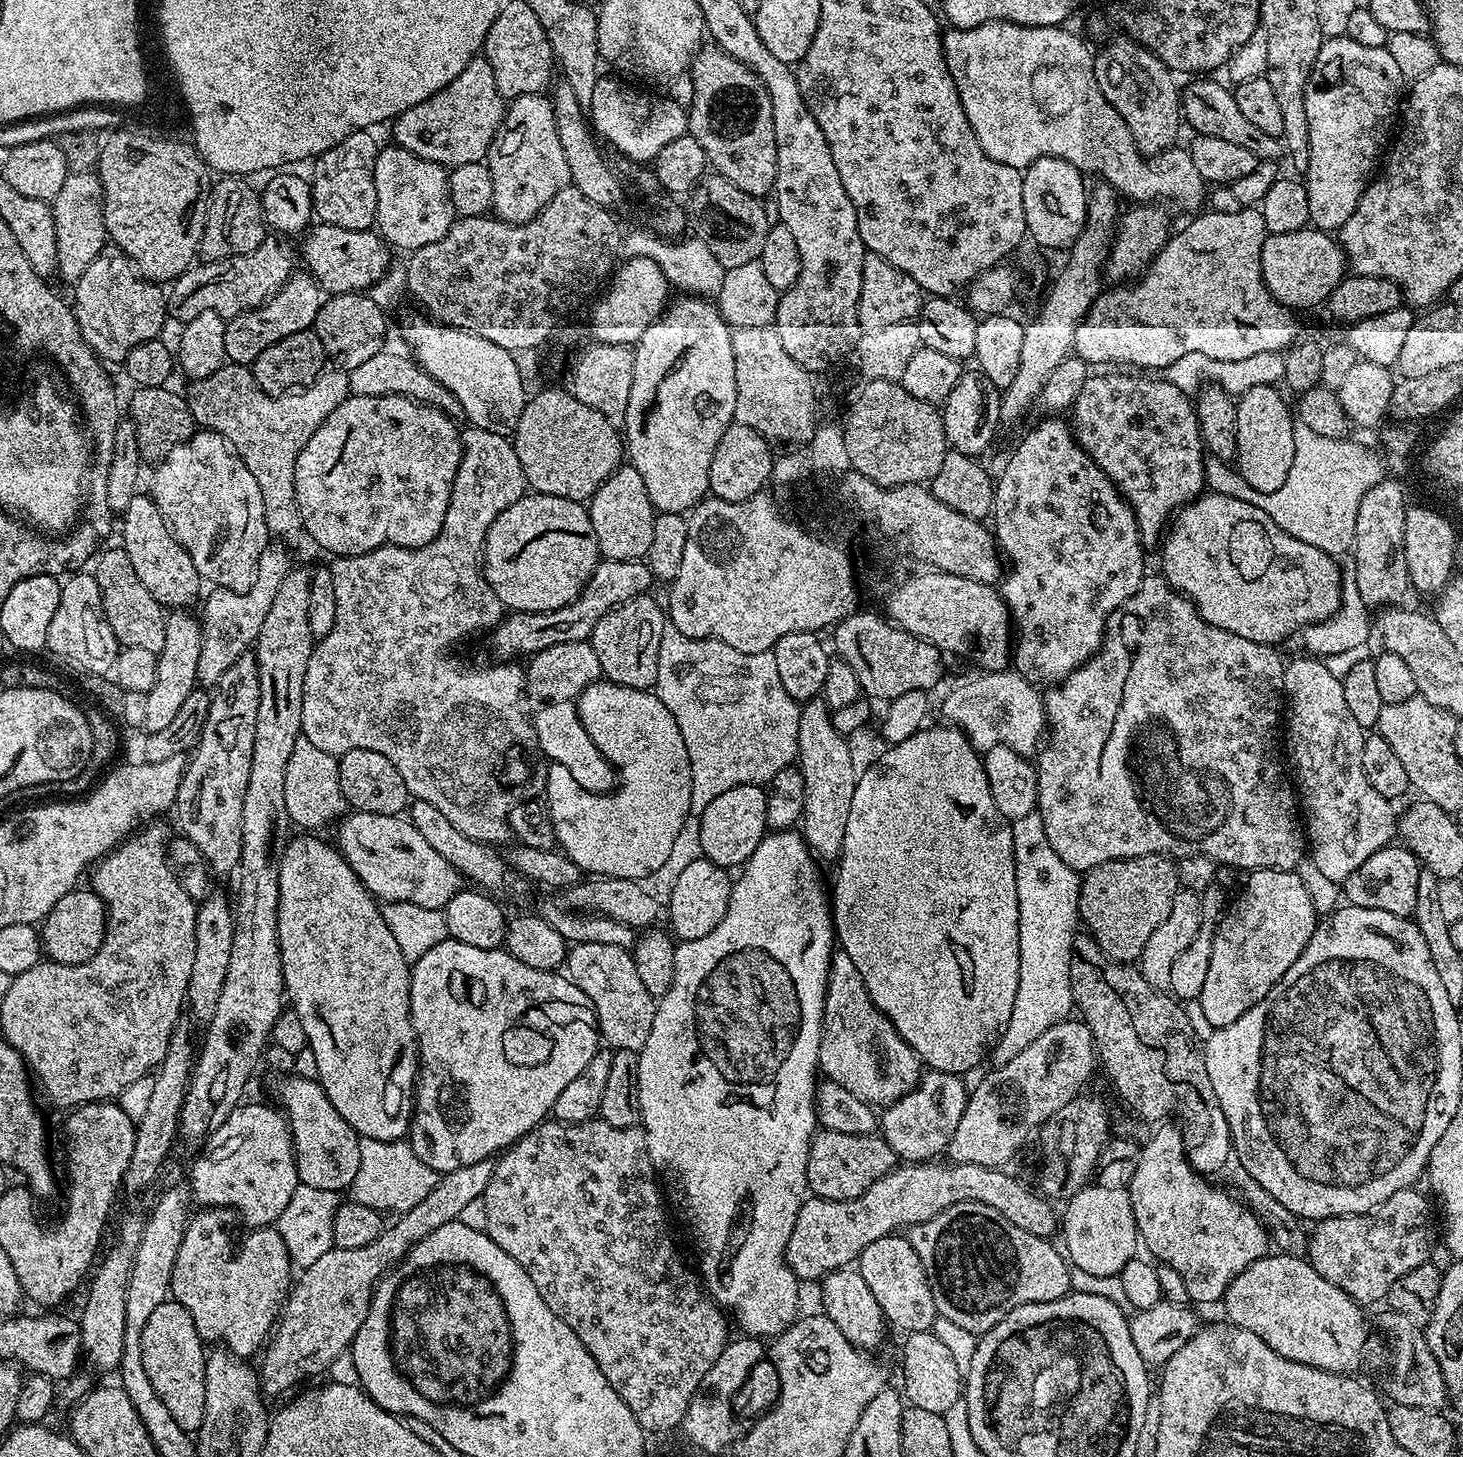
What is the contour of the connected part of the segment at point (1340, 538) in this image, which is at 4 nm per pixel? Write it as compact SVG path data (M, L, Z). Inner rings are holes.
M1299 420L1294 422L1294 459L1285 482L1276 491L1254 490L1240 472L1227 461L1208 456L1204 461L1207 489L1224 497L1250 502L1266 511L1280 529L1331 556L1353 549L1356 541L1358 508L1368 490L1388 474L1388 466L1379 451L1372 451L1349 439L1334 440L1315 433Z

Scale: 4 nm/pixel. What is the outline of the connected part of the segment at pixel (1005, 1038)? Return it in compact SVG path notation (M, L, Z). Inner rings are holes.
M1039 811L1011 821L1011 825L1014 838L1016 885L1018 886L1018 994L1014 994L1014 1010L1010 1014L1010 1022L1004 1027L998 1043L990 1052L991 1059L996 1059L997 1065L1010 1062L1014 1054L1026 1050L1026 1046L1030 1046L1034 1038L1046 1034L1050 1026L1067 1020L1073 1015L1070 958L1072 957L1072 943L1078 935L1078 921L1080 920L1081 873L1068 868L1066 862L1058 858L1054 846L1050 846L1050 838L1046 838L1046 826L1042 826Z

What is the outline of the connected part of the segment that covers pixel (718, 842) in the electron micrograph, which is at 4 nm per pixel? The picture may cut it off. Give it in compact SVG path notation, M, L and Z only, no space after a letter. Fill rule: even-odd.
M761 785L734 786L718 794L710 806L698 817L700 824L700 848L703 859L714 862L720 868L739 869L758 850L769 831L766 822L767 791Z

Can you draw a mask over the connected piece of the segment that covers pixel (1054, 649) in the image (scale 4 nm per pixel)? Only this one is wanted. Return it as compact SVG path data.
M1044 418L1037 428L1032 428L1020 440L1020 445L1008 456L1000 476L994 480L994 535L999 551L1006 557L1006 564L1012 569L1005 571L998 591L1004 598L1004 604L1012 617L1014 632L1014 668L1022 678L1037 686L1055 686L1064 683L1064 679L1076 668L1081 668L1088 659L1100 651L1104 643L1104 634L1108 627L1110 614L1120 608L1140 588L1146 575L1144 552L1146 546L1140 540L1140 531L1136 515L1123 496L1103 470L1093 462L1076 442L1069 421L1064 418Z

